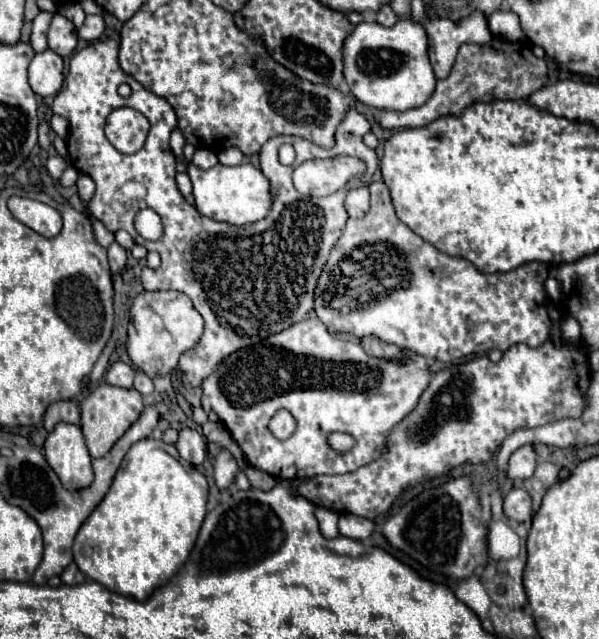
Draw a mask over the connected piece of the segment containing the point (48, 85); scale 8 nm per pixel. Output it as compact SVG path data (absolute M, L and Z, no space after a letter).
M53 50L35 54L29 64L29 86L39 96L55 96L63 84L63 60Z

